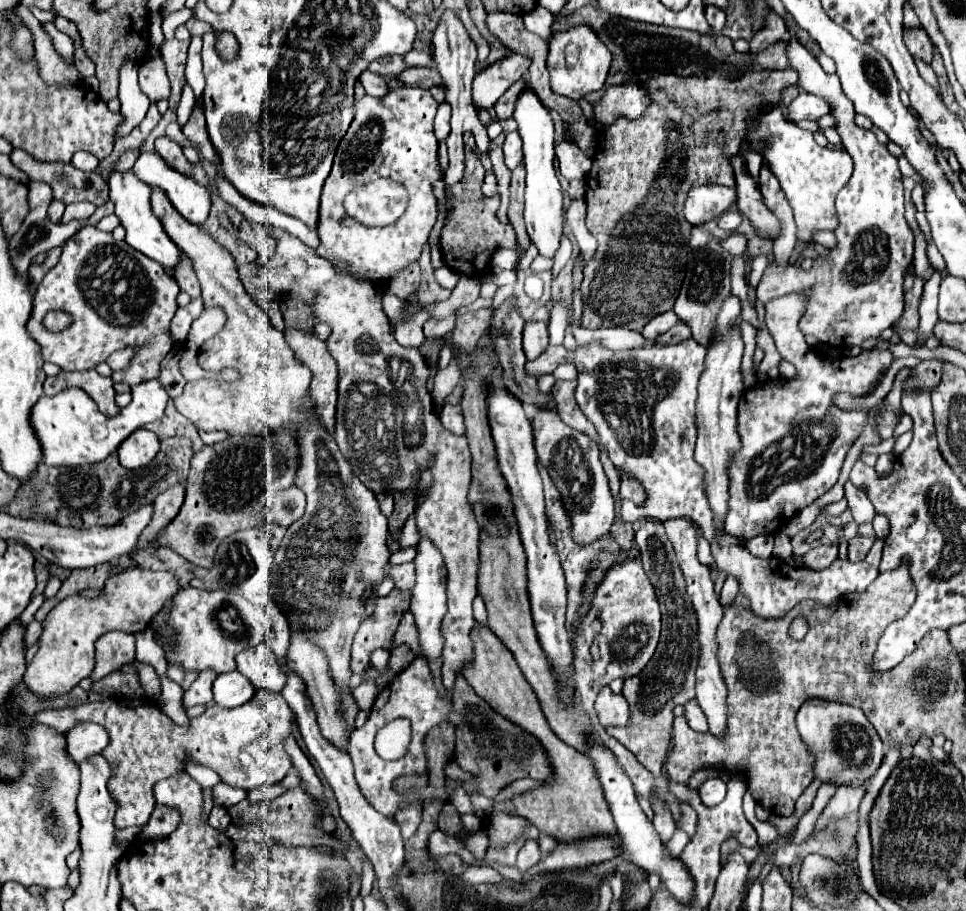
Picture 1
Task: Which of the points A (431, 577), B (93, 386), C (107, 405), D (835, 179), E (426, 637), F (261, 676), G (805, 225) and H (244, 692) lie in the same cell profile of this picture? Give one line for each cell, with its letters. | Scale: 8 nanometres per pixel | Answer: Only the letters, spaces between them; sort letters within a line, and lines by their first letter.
A E
B C
D G
F
H

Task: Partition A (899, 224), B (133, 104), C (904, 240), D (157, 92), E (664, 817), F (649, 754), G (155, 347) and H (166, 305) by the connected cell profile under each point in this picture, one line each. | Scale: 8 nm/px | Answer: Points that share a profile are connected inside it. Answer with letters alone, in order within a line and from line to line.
A C
B
D
E
F
G H

